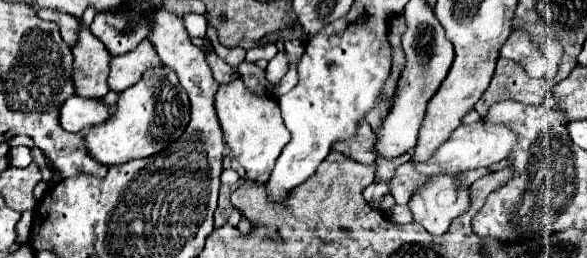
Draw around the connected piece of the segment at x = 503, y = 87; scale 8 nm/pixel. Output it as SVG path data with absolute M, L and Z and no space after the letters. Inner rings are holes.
M500 57L496 63L494 77L488 89L484 91L484 95L474 105L474 109L480 113L480 117L484 117L494 103L506 101L506 99L526 103L526 105L540 105L546 101L554 85L540 85L538 81L542 79L530 79L514 61Z

